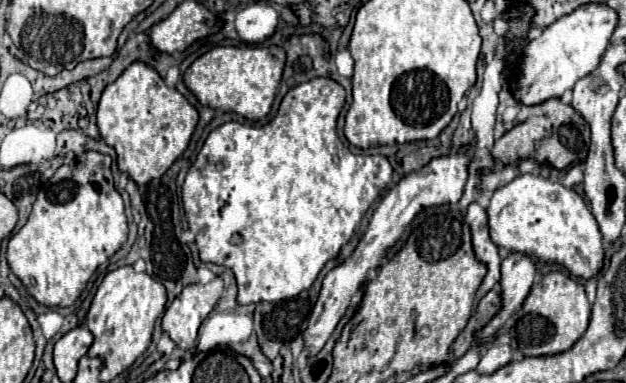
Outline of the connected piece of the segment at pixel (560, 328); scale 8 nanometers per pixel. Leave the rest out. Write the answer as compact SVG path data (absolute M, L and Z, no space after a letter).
M549 272L533 284L527 300L513 316L511 346L523 356L547 356L557 354L573 346L573 342L587 330L591 304L583 286L565 272Z

